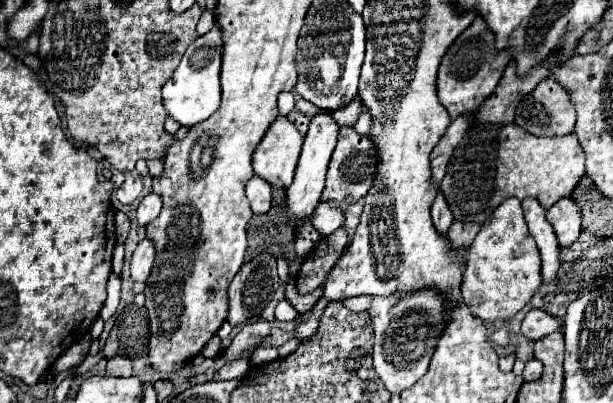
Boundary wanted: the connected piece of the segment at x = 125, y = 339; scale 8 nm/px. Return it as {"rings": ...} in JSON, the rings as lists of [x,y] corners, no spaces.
{"rings":[[[130,304],[124,308],[116,324],[104,342],[104,358],[126,356],[130,360],[146,356],[150,342],[150,320],[146,308],[138,308]]]}

